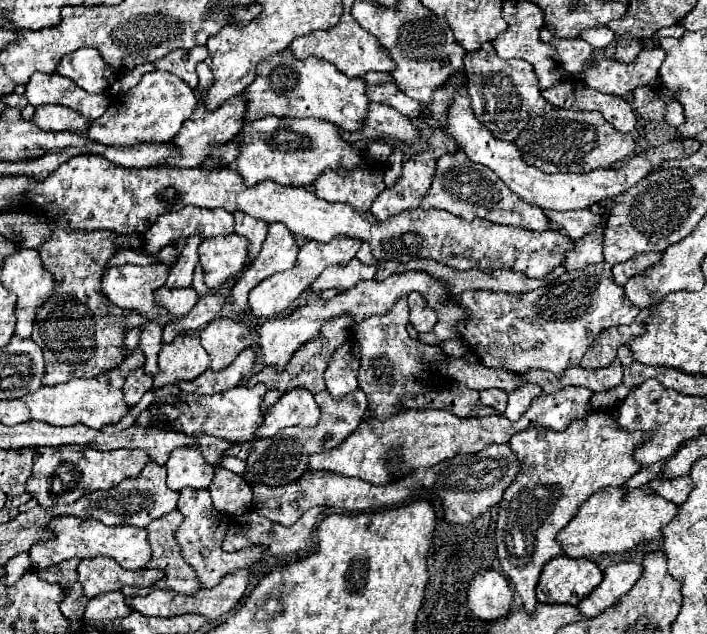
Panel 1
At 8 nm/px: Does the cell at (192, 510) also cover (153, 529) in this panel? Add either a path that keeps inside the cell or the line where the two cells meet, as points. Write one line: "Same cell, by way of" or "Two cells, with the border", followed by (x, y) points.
Two cells, with the border (177, 509), (182, 513), (183, 521), (178, 529), (176, 529), (174, 539), (176, 539), (176, 543), (179, 545), (181, 556), (193, 569), (196, 577)

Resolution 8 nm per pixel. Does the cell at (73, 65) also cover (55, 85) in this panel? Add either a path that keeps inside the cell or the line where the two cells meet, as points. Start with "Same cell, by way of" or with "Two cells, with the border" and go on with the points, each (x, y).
Two cells, with the border (56, 72), (58, 75), (72, 80), (78, 87), (81, 87), (88, 93), (98, 94), (106, 92)

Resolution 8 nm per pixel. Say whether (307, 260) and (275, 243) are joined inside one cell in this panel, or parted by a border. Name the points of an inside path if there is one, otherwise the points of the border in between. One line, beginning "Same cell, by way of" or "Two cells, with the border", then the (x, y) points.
Two cells, with the border (252, 315), (252, 308), (249, 304), (249, 294), (252, 292), (252, 289), (257, 284), (268, 279), (268, 277), (292, 269), (299, 255), (299, 248)

